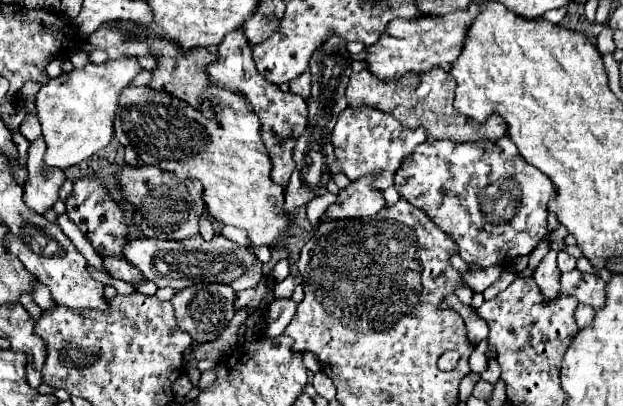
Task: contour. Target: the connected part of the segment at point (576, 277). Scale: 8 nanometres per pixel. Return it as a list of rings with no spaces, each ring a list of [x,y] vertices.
[[[572,270],[572,272],[560,276],[560,286],[562,286],[560,294],[576,298],[582,304],[602,308],[606,302],[606,298],[604,298],[606,282],[602,282],[594,274],[584,274],[580,270]]]

